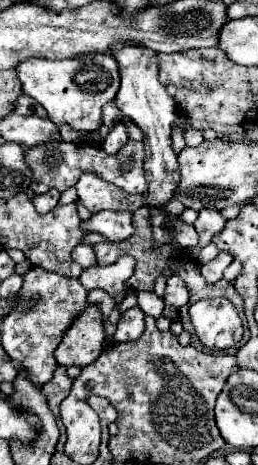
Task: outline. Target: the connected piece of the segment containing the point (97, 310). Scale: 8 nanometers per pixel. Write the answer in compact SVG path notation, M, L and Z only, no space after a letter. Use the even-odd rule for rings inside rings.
M87 306L65 330L61 344L55 350L55 360L61 366L87 366L103 350L105 326L101 306Z

